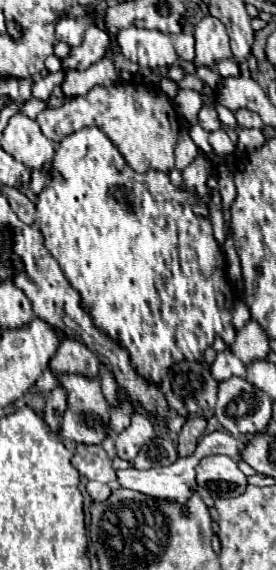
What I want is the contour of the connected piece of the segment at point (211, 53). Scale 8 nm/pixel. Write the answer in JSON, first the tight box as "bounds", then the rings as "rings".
{"bounds":[194,16,232,66],"rings":[[[204,16],[194,28],[194,36],[196,36],[196,58],[194,58],[196,66],[210,66],[212,60],[232,58],[228,32],[218,18]]]}

